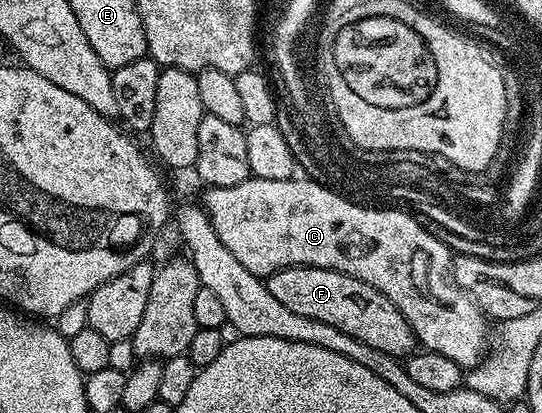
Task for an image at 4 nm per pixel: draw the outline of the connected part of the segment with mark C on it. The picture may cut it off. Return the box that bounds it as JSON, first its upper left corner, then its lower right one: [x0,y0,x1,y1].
[203,176,491,371]

